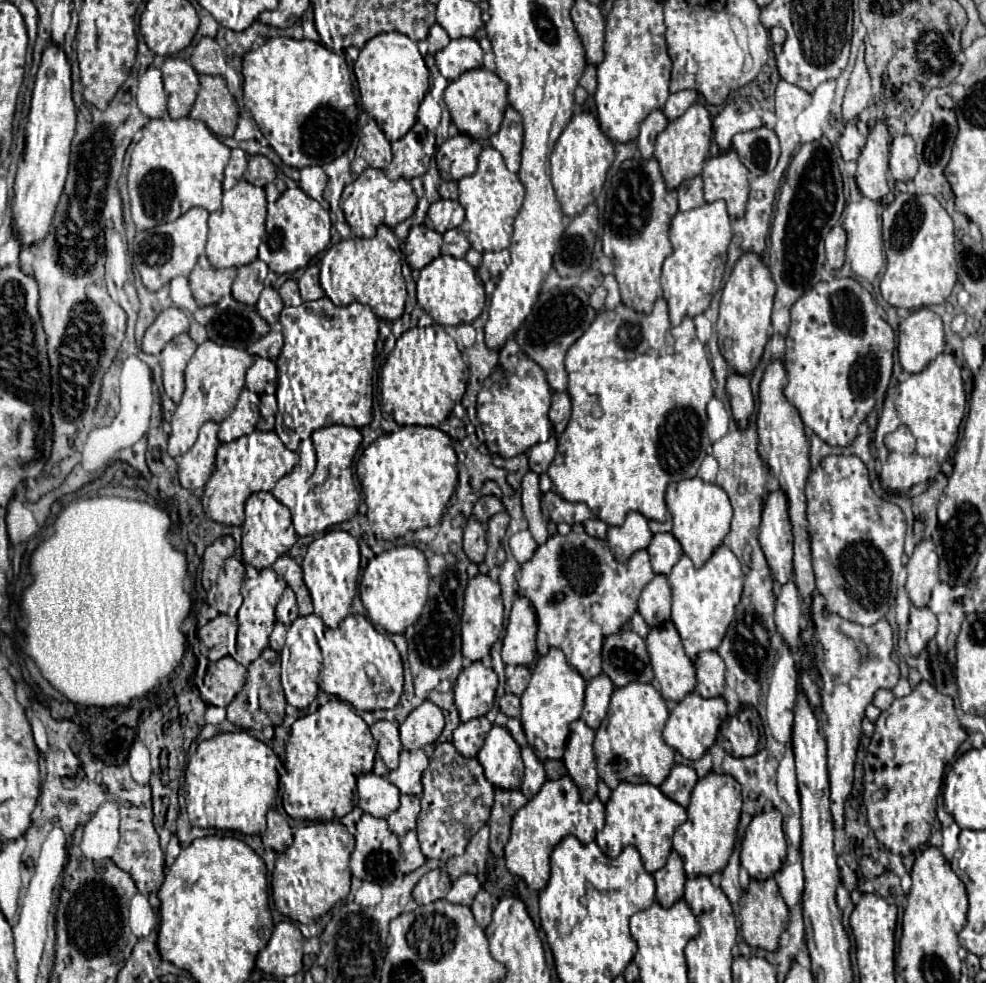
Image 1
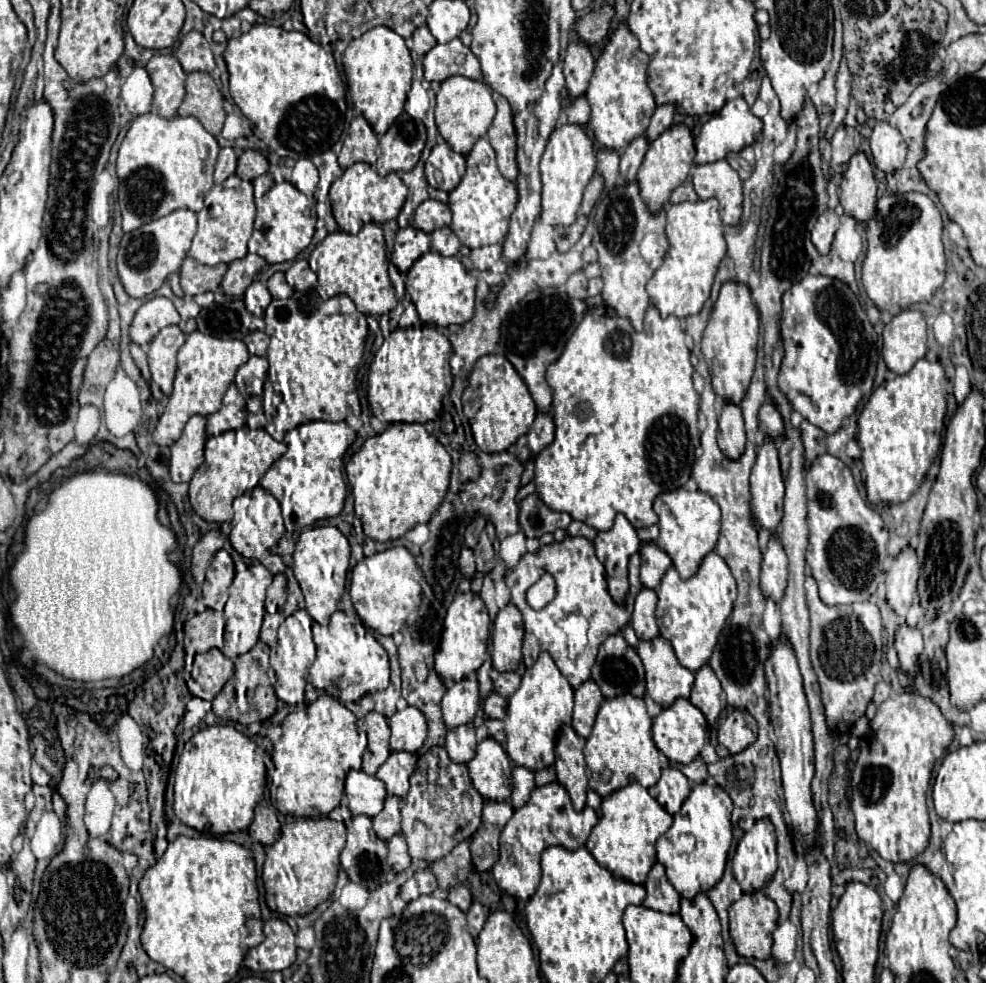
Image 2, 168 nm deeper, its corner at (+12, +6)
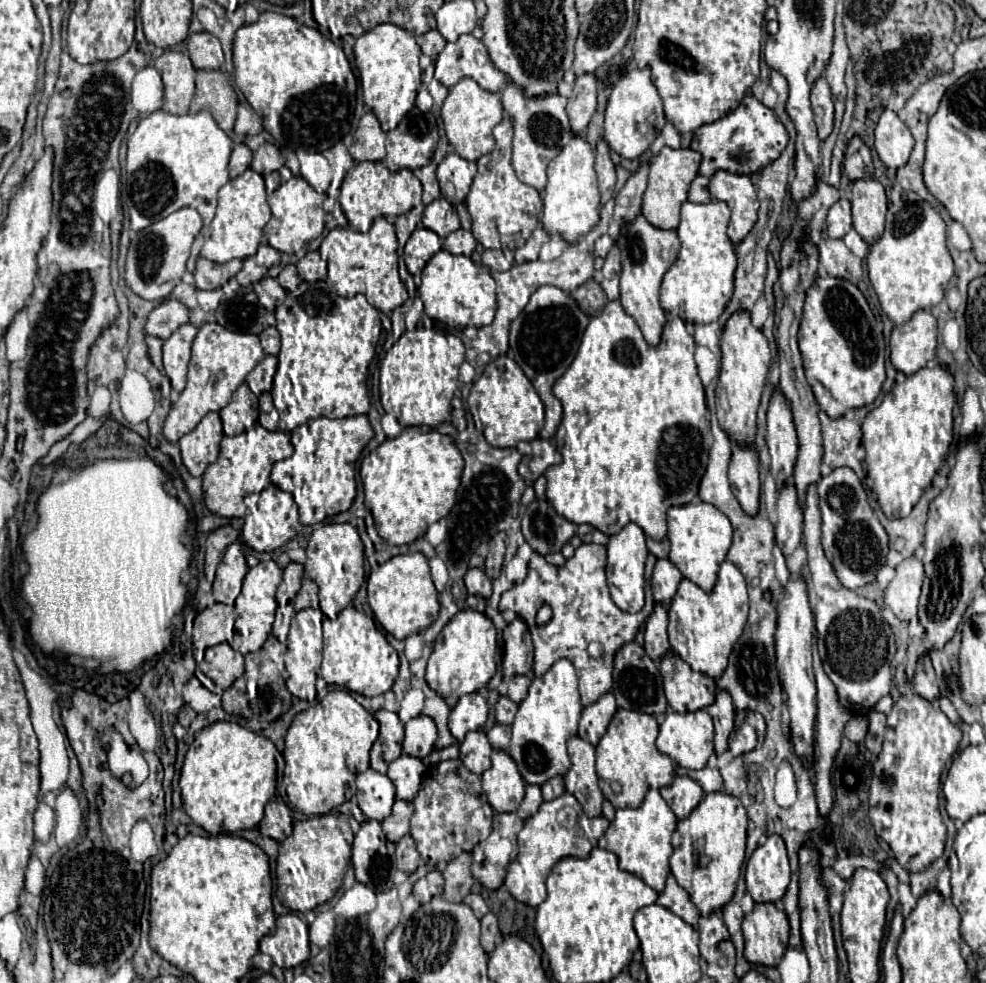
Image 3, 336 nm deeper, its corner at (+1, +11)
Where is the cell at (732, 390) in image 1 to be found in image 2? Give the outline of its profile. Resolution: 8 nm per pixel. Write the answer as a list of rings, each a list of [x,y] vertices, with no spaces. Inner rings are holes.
[[[723,406],[719,418],[719,448],[725,458],[739,460],[745,450],[745,426],[739,406]]]

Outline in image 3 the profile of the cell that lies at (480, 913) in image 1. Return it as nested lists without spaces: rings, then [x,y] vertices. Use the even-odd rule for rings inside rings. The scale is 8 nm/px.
[[[486,913],[482,917],[482,947],[486,953],[492,953],[494,945],[498,943],[498,939],[502,937],[500,927],[498,927],[498,919],[494,913]]]

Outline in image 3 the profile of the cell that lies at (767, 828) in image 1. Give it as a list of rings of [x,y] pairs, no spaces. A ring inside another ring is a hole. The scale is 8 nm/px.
[[[770,835],[754,849],[746,863],[746,891],[756,903],[778,901],[790,883],[786,845],[780,835]]]

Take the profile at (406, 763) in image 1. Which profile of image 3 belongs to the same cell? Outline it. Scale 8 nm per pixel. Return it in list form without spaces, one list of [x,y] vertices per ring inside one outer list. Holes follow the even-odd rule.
[[[402,753],[402,757],[398,757],[396,761],[392,761],[388,765],[388,777],[396,787],[396,797],[404,801],[412,801],[420,789],[424,771],[426,767],[422,759],[410,757],[406,753]]]

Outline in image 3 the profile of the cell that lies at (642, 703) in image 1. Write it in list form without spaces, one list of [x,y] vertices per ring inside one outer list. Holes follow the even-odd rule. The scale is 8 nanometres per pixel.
[[[618,709],[612,717],[606,735],[596,745],[596,769],[598,781],[604,797],[618,809],[618,807],[638,807],[650,789],[660,789],[672,783],[674,779],[674,763],[672,759],[658,751],[656,747],[658,737],[658,721],[648,713]],[[618,781],[622,785],[622,793],[616,795],[610,789],[610,783]]]

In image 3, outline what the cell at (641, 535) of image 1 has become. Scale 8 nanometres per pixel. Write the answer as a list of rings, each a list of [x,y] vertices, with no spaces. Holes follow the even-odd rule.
[[[628,523],[620,533],[610,535],[606,579],[614,603],[628,613],[638,613],[644,605],[644,561],[646,561],[646,535],[636,523]]]

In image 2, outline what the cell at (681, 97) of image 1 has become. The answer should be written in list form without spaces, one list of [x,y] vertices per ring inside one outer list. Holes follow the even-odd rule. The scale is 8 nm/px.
[[[659,106],[655,110],[655,114],[651,116],[651,124],[647,128],[647,140],[653,142],[659,134],[663,134],[665,130],[669,130],[669,126],[673,124],[673,116],[675,116],[675,108],[673,106]]]

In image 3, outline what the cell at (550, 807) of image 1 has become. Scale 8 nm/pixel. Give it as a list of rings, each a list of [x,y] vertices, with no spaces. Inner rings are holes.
[[[568,791],[560,797],[556,797],[554,801],[544,801],[540,805],[540,809],[524,821],[524,827],[518,833],[518,849],[520,851],[518,851],[518,857],[508,865],[508,873],[504,879],[506,889],[518,901],[522,901],[526,905],[534,905],[534,907],[540,905],[546,899],[546,877],[548,877],[550,869],[554,867],[554,863],[566,855],[588,857],[588,853],[596,847],[602,833],[608,829],[608,825],[610,825],[610,821],[604,815],[586,817],[578,799]],[[562,811],[566,811],[566,819],[576,817],[578,823],[560,821]]]

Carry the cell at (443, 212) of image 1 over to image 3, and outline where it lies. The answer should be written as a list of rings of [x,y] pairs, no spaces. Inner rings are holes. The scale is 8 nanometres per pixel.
[[[444,197],[432,201],[426,209],[424,209],[424,227],[432,229],[434,233],[438,233],[442,239],[456,231],[460,227],[460,219],[458,213],[454,209],[454,205],[450,201],[446,201]]]

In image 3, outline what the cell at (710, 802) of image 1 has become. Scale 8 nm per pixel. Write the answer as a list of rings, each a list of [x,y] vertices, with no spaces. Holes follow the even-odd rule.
[[[720,791],[704,795],[700,805],[686,819],[678,821],[672,835],[674,853],[670,857],[670,871],[678,885],[688,891],[700,915],[710,915],[712,911],[722,909],[734,895],[746,853],[746,823],[746,809],[738,797]]]

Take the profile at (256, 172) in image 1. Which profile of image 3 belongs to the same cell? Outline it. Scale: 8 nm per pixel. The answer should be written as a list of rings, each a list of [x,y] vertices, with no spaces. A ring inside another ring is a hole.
[[[264,143],[254,151],[254,159],[252,159],[250,169],[260,175],[266,175],[266,173],[278,171],[282,165],[284,165],[284,157],[278,151],[278,147],[274,147],[272,143]]]

